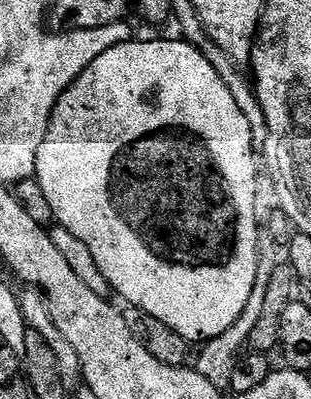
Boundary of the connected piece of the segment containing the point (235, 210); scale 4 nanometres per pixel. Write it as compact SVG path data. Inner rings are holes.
M132 39L109 47L105 55L97 55L97 59L89 63L87 70L59 96L55 110L51 112L47 138L41 143L41 151L37 151L34 178L41 183L45 199L49 199L52 218L73 235L77 235L77 239L81 239L85 247L89 247L93 259L97 259L101 275L105 275L116 294L119 292L124 297L122 300L126 304L141 307L141 311L149 311L153 319L161 319L165 327L173 327L173 331L177 331L177 335L184 337L188 343L202 343L229 331L229 327L237 323L241 311L245 311L249 295L253 295L259 266L261 232L261 222L254 211L254 197L261 174L261 169L255 166L255 152L257 146L249 131L249 122L245 120L245 115L241 115L237 99L233 99L221 75L217 75L209 59L205 59L205 55L196 45L182 39Z

